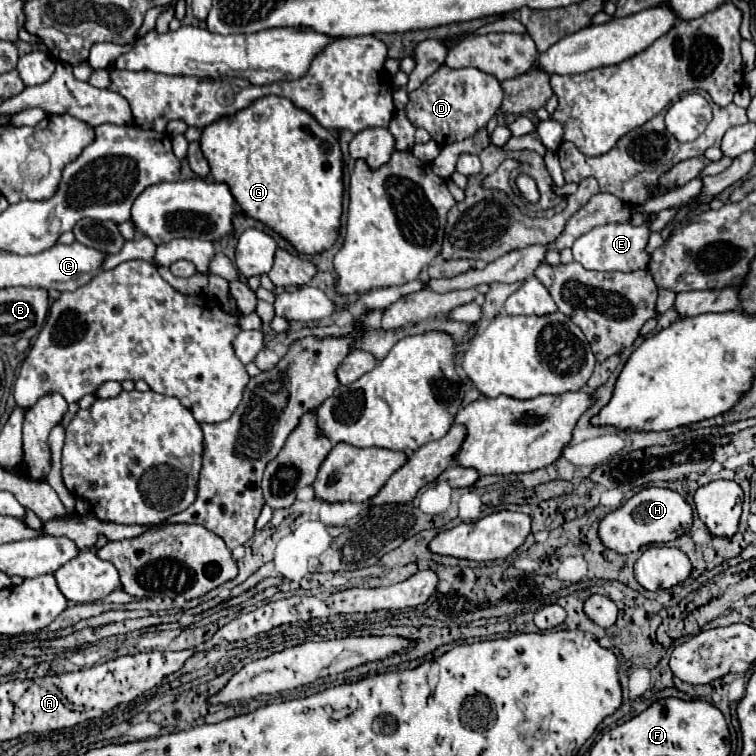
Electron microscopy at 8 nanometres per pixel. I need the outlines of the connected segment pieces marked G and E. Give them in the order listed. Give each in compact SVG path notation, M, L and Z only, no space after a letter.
M265 96L233 116L225 116L203 128L201 150L211 166L215 182L229 186L239 208L251 218L263 222L285 238L301 254L321 254L339 238L341 228L341 194L343 194L343 160L337 138L323 128L309 112L295 108L281 96Z
M649 214L647 222L641 226L633 224L605 224L599 228L589 230L587 234L579 236L573 244L573 256L577 262L581 262L587 270L603 270L603 272L633 272L639 268L647 268L649 254L645 252L647 240L649 240L649 224L657 218L657 214Z

